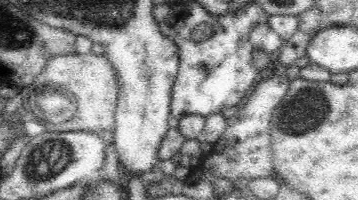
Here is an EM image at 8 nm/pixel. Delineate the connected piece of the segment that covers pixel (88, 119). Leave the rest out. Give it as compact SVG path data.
M90 52L87 55L54 56L47 61L45 68L33 82L37 85L53 83L53 85L57 85L57 89L63 87L77 101L77 111L68 121L61 123L58 120L44 118L41 125L45 127L46 131L92 131L107 144L114 141L115 112L118 107L118 83L115 68L104 55L96 55Z

